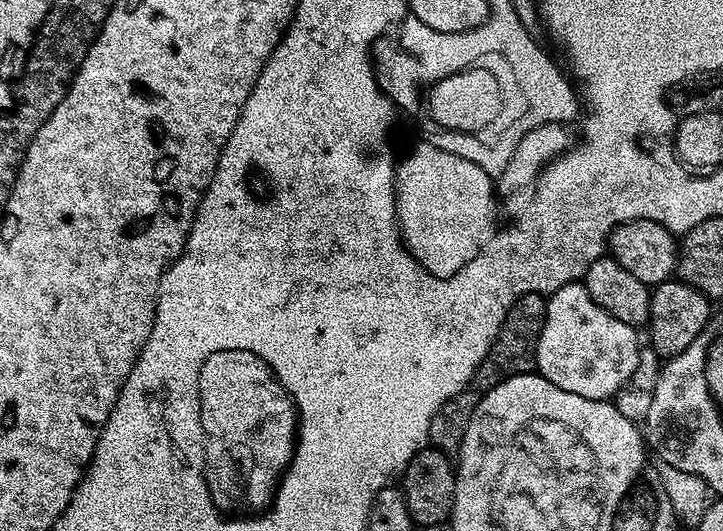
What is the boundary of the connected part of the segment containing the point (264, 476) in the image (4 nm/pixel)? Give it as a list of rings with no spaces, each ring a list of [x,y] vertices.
[[[218,350],[218,354],[210,354],[210,358],[206,358],[200,366],[198,394],[200,395],[200,417],[204,431],[204,482],[212,495],[213,505],[220,510],[225,510],[224,508],[248,508],[244,510],[252,514],[265,511],[271,505],[272,497],[276,494],[276,486],[280,483],[280,477],[287,470],[289,462],[292,461],[292,452],[296,448],[298,409],[292,401],[292,397],[280,385],[278,378],[269,368],[267,362],[258,358],[253,352],[246,350]]]

